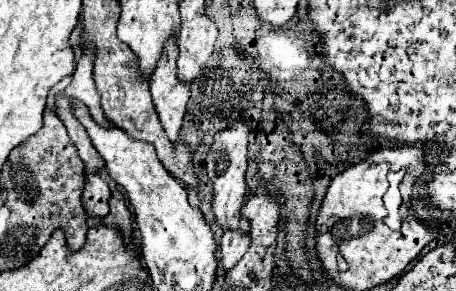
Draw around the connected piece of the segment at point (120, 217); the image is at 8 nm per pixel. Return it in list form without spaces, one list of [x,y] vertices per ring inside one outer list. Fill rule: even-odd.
[[[112,192],[110,200],[108,200],[108,206],[110,206],[110,212],[108,212],[108,216],[106,216],[102,222],[104,222],[106,226],[110,226],[110,224],[120,226],[124,238],[128,240],[130,234],[132,234],[132,220],[130,220],[132,214],[130,214],[130,210],[128,210],[128,206],[126,206],[124,196],[122,196],[120,192]]]

